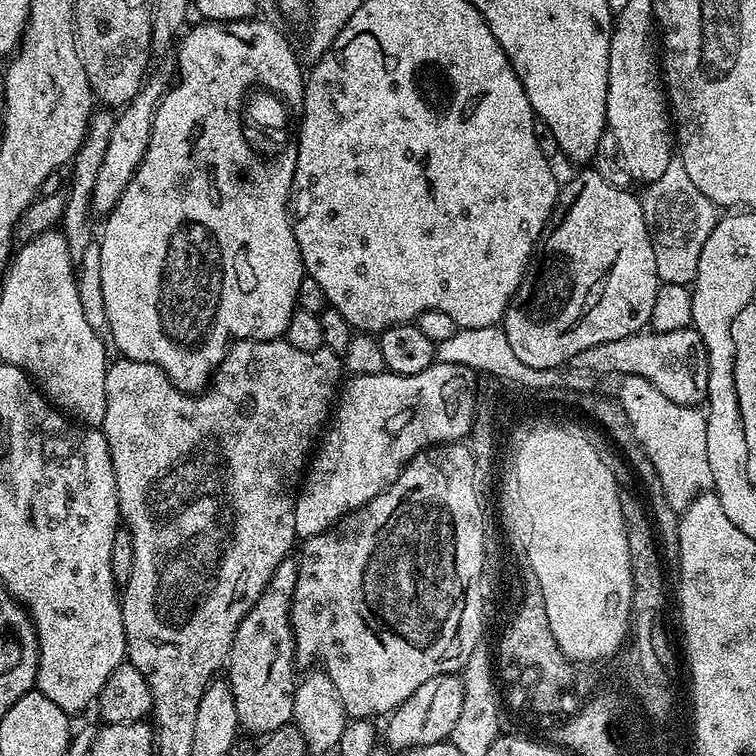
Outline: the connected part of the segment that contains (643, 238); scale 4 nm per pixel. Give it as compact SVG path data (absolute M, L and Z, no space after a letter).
M594 170L580 172L559 189L551 221L528 261L520 289L504 312L506 342L510 342L515 356L533 370L556 368L575 356L583 357L592 346L647 329L660 286L641 197L628 188L606 182Z

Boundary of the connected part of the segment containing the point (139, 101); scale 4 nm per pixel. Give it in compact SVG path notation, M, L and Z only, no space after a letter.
M154 72L147 77L139 94L119 109L114 122L114 130L110 134L110 143L106 145L106 154L102 157L102 166L98 169L98 178L94 178L91 207L93 213L107 214L114 210L114 206L122 198L130 178L134 178L134 174L146 154L146 146L150 146L152 119L156 113L156 108L160 105L160 97L166 91L163 74Z

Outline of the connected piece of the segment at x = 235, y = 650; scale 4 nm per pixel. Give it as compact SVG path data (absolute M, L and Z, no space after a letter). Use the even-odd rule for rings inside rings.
M289 558L276 567L258 602L254 602L246 618L242 618L228 655L226 679L228 687L234 694L234 710L238 710L240 728L243 731L253 732L256 738L263 738L278 727L292 723L294 694L298 683L298 675L296 676L298 665L294 659L296 643L292 637L292 591L296 585L296 566L297 561Z

